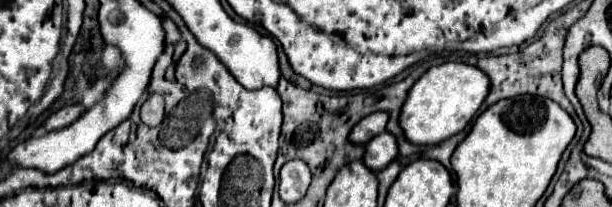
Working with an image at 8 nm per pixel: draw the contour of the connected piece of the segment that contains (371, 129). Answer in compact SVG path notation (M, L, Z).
M372 113L354 125L352 133L348 135L348 141L354 145L366 145L372 137L386 131L386 123L388 123L388 113Z

